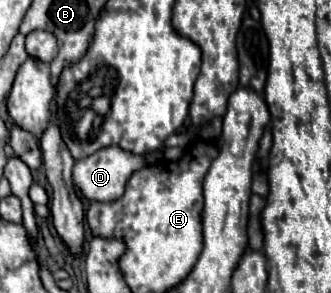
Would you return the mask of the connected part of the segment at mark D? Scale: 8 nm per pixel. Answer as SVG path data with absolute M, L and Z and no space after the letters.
M109 146L109 148L101 148L101 152L95 152L83 160L77 160L73 168L73 182L83 192L85 198L93 202L111 202L123 196L129 176L133 176L133 172L141 170L143 166L145 166L143 156L125 152L123 148L117 148L117 146Z

